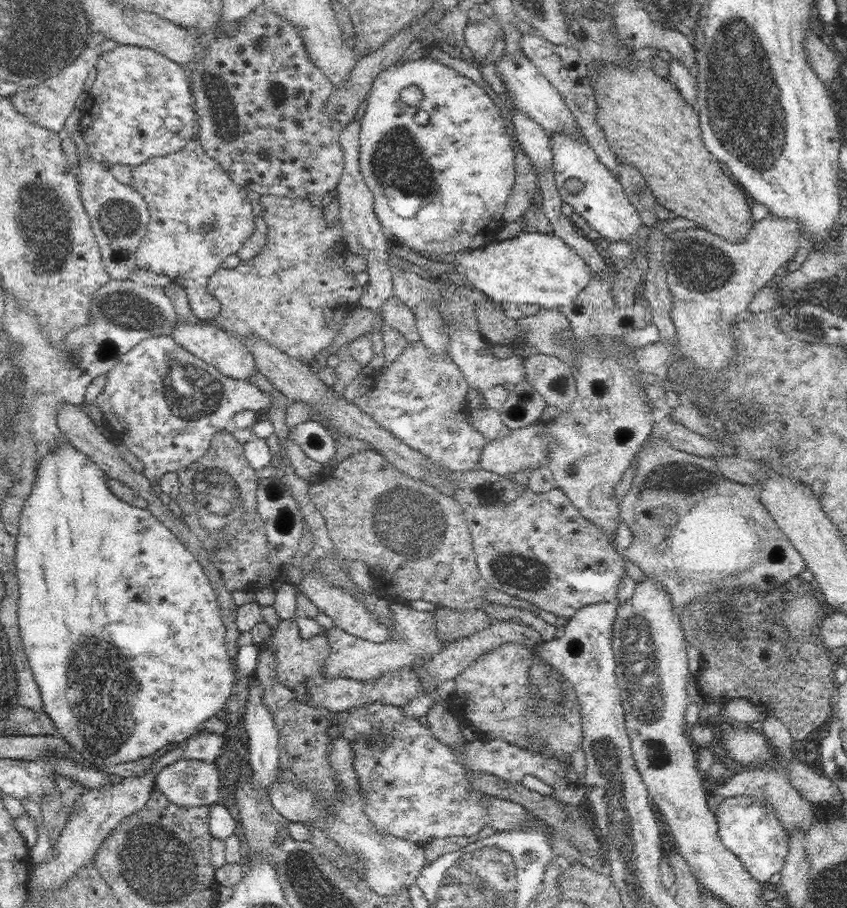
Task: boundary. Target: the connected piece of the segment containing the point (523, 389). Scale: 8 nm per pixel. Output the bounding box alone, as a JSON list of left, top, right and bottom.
[499,380,546,429]

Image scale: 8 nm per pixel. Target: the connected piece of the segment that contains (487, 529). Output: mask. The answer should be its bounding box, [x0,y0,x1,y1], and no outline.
[464,487,625,620]

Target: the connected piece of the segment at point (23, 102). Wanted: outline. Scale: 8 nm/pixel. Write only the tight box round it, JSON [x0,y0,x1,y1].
[11,30,104,135]

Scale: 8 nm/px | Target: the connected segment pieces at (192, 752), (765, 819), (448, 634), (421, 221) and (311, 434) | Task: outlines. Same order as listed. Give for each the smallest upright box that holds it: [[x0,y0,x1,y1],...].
[[183,730,226,763],[715,795,789,883],[433,606,492,643],[359,57,516,262],[288,417,336,467]]

